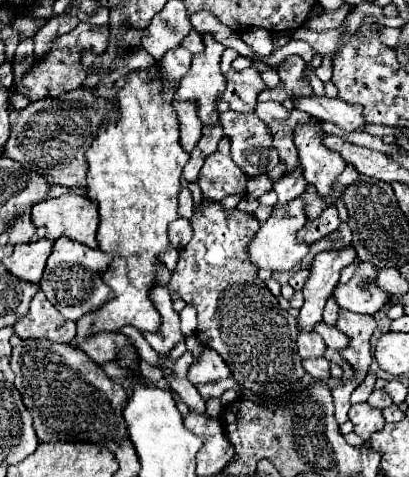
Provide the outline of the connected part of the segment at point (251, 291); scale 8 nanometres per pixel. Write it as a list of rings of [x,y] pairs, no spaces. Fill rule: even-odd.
[[[204,201],[202,213],[194,213],[190,223],[194,229],[194,237],[184,249],[180,249],[178,267],[172,273],[168,287],[172,291],[178,291],[180,299],[196,307],[198,311],[196,337],[200,339],[202,345],[220,353],[220,357],[226,361],[226,365],[232,371],[232,377],[244,389],[248,389],[264,403],[282,399],[286,395],[286,385],[290,383],[298,385],[306,371],[302,369],[302,361],[296,353],[296,337],[298,337],[296,319],[290,317],[288,311],[284,311],[278,305],[278,299],[258,279],[258,269],[254,269],[254,265],[248,261],[248,243],[260,229],[260,223],[256,221],[254,215],[248,215],[236,209],[230,213],[224,213],[220,203],[206,203],[206,201]],[[274,367],[280,367],[280,375],[274,371]]]

